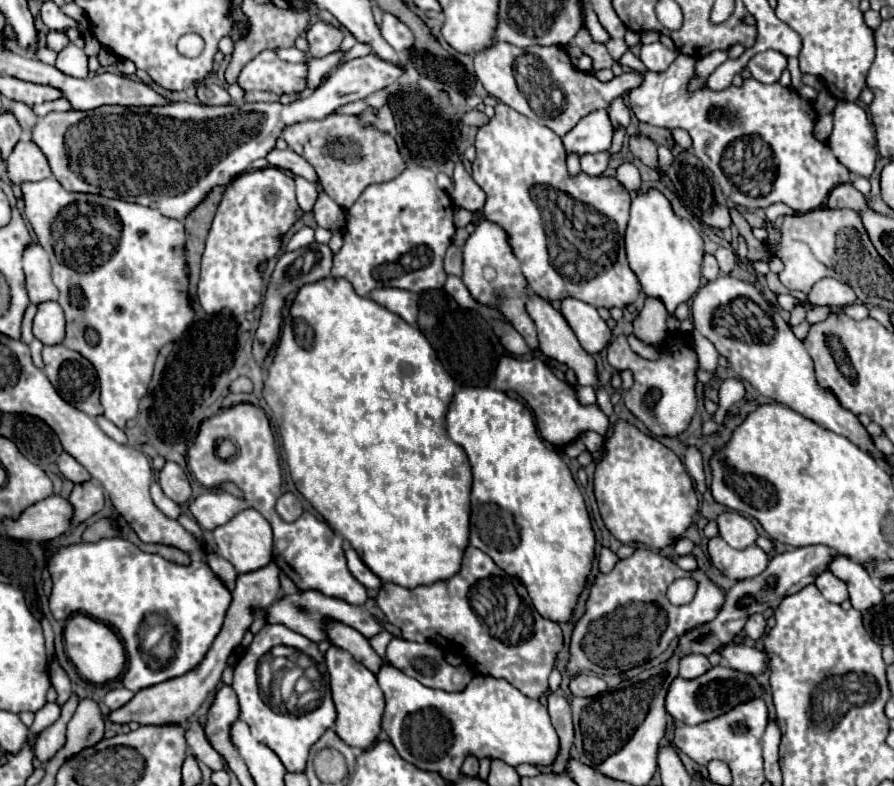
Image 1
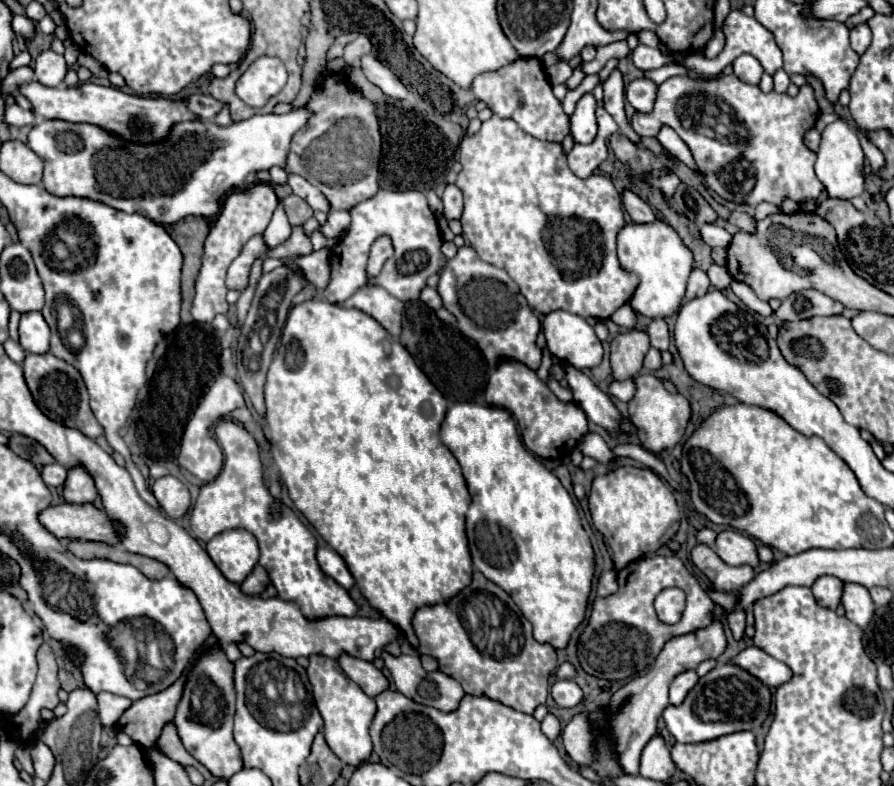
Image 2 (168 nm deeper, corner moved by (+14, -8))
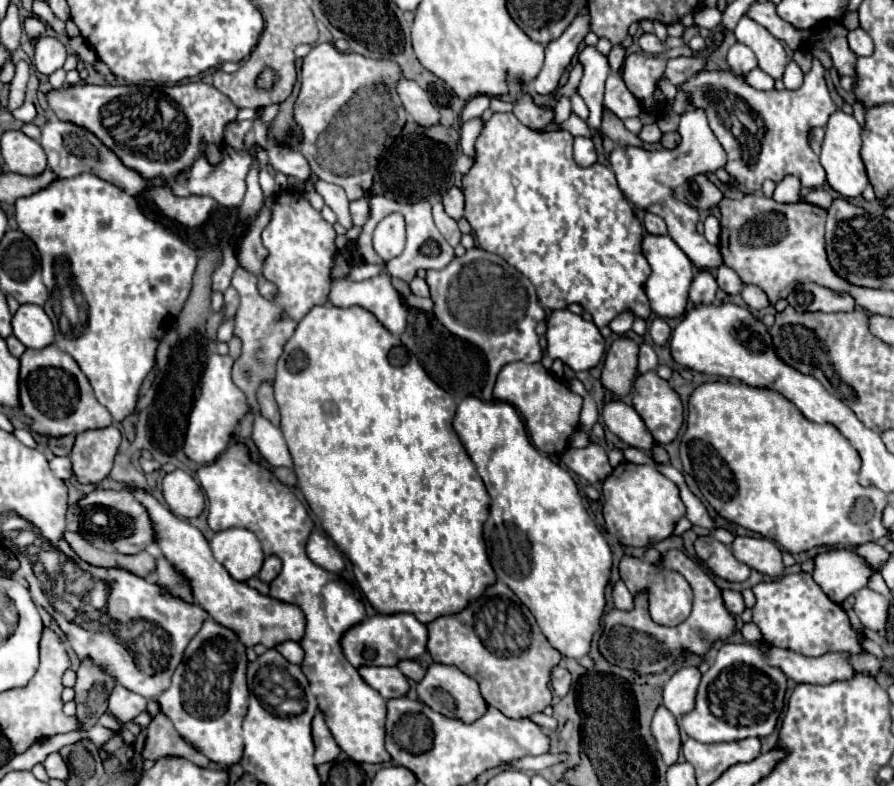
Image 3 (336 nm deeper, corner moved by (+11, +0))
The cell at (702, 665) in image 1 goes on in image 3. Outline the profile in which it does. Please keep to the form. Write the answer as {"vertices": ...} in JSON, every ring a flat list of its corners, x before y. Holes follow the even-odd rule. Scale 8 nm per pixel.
{"vertices":[[685,666,677,670,663,688,663,706,675,716,683,716,693,710,699,680,701,672,695,666]]}

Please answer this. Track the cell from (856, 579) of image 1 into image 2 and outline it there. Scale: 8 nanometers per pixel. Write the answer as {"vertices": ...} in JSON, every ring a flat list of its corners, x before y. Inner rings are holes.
{"vertices":[[846,584,842,606,846,608,846,618,852,620,856,626,866,628,874,616,874,602,870,598,870,592,860,584]]}

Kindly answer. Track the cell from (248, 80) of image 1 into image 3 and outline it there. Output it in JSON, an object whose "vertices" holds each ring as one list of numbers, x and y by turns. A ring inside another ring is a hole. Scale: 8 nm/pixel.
{"vertices":[[265,68,265,70,259,74,259,78,257,78,257,86,259,86,261,90,271,90,277,78,279,78,279,76,277,76,277,72,275,72,273,68]]}

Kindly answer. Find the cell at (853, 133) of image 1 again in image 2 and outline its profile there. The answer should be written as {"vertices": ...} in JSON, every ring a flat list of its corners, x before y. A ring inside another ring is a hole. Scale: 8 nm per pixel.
{"vertices":[[836,120,826,126,822,132,822,142,818,150,816,160,816,176,826,186,826,192,830,198,840,200,852,200,854,196,860,196,864,192,864,152,858,142,858,136,850,130,850,126,842,120]]}

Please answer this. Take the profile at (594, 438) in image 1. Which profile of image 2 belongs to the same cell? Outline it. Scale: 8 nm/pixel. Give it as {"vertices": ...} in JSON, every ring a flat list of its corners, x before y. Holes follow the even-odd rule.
{"vertices":[[586,434,580,440,580,450,584,452,584,456,594,458,596,462,602,462,602,464,614,462,614,454,610,452,608,444,604,442,604,438,600,434]]}

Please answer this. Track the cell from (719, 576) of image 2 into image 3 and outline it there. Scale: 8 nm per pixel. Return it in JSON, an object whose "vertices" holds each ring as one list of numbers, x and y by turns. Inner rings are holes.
{"vertices":[[699,536,695,540,695,552,715,576,725,578,729,582,745,582,751,574,751,568,739,562,731,554,731,550,713,536]]}

